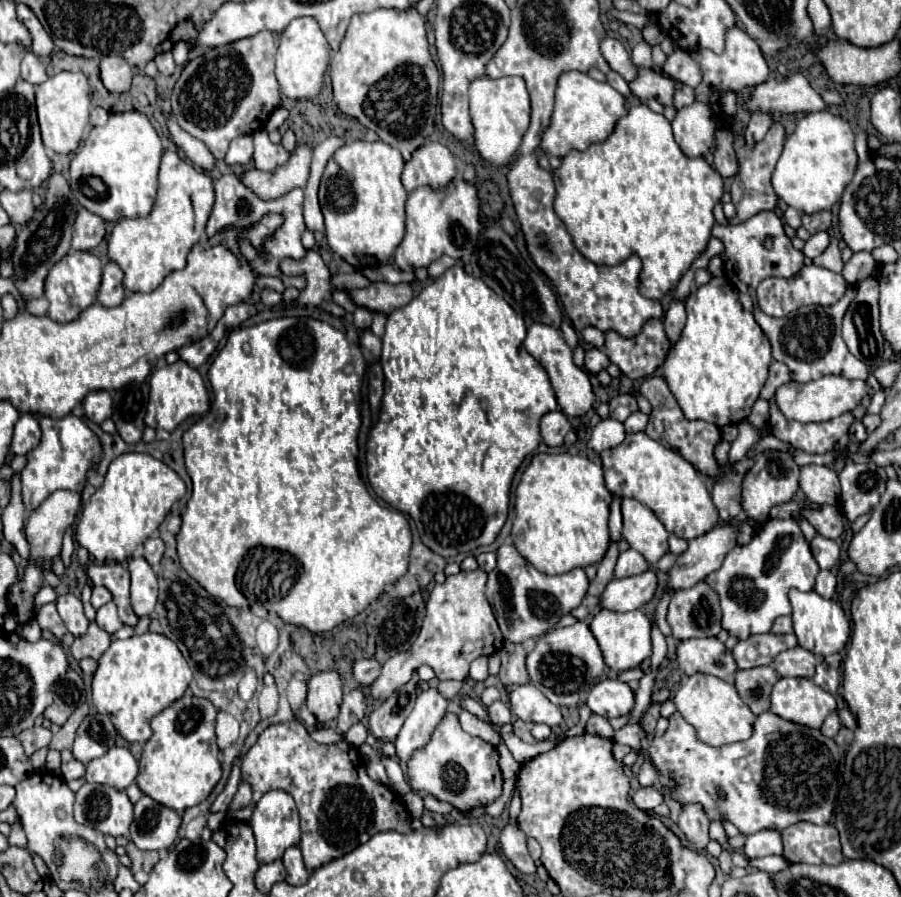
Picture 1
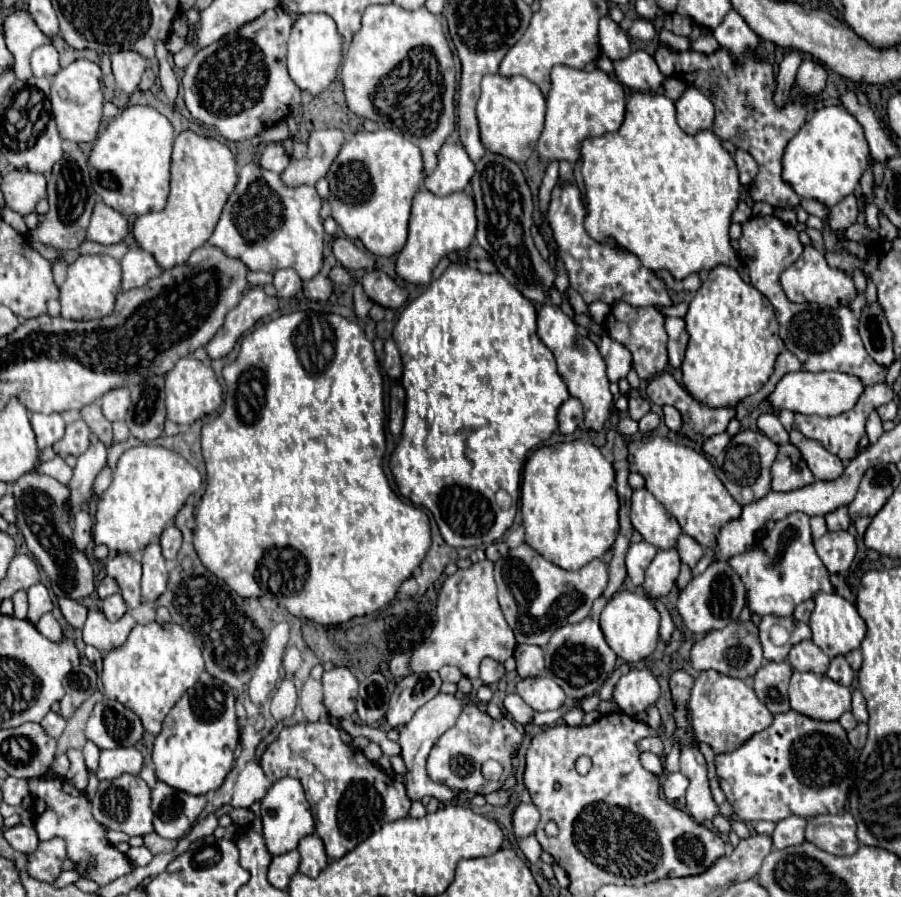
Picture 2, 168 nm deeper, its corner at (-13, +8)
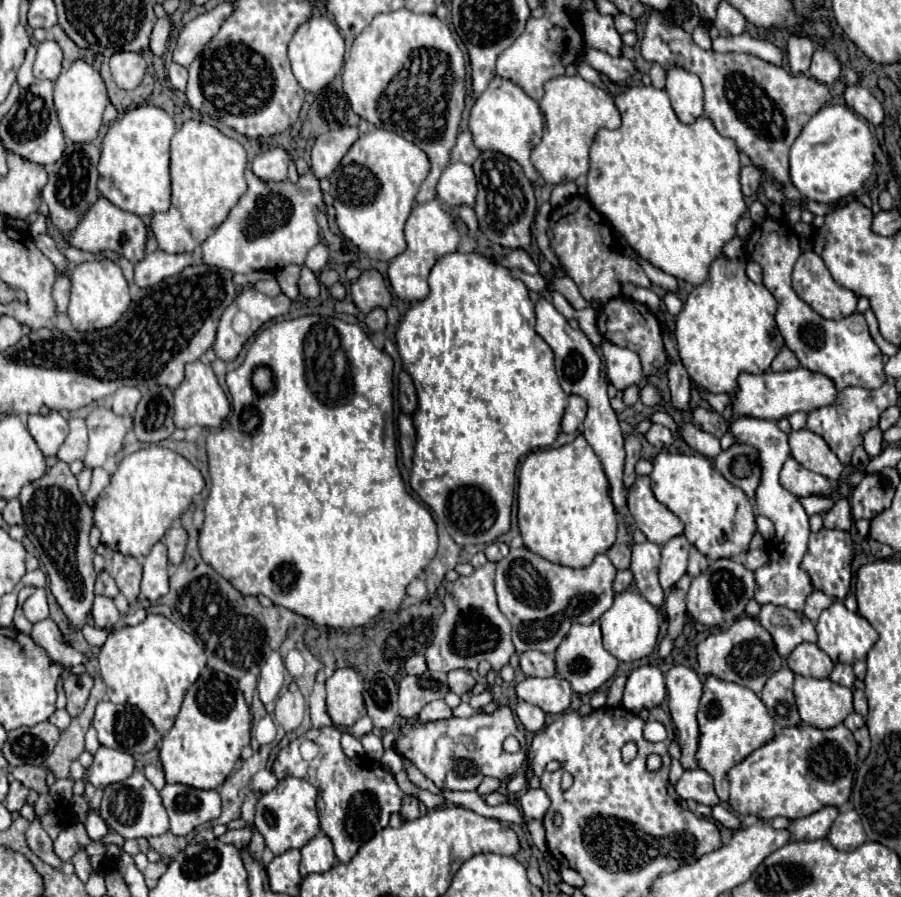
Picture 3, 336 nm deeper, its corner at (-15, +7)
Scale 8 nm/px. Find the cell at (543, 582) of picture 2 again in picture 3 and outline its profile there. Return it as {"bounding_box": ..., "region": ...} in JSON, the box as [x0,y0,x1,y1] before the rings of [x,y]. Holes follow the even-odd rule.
{"bounding_box":[496,548,616,654],"region":[[[510,548],[510,554],[496,566],[496,594],[502,614],[512,624],[516,650],[554,654],[572,624],[592,624],[612,606],[614,576],[616,568],[606,554],[598,554],[590,566],[574,570],[548,562],[528,548]]]}

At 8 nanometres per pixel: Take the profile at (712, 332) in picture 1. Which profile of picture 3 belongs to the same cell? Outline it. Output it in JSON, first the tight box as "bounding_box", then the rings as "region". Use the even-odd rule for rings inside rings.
{"bounding_box":[674,256,784,394],"region":[[[726,256],[716,258],[710,264],[710,274],[708,274],[706,282],[696,286],[690,292],[682,312],[676,318],[674,336],[676,336],[678,356],[680,356],[682,364],[686,366],[690,380],[696,386],[700,386],[712,394],[722,394],[722,392],[734,394],[734,392],[738,392],[738,376],[742,372],[764,374],[770,368],[776,354],[784,346],[784,338],[780,336],[780,332],[776,328],[776,320],[774,320],[776,306],[778,306],[776,298],[764,286],[754,284],[746,276],[744,268],[746,268],[746,264],[740,260],[730,260]]]}

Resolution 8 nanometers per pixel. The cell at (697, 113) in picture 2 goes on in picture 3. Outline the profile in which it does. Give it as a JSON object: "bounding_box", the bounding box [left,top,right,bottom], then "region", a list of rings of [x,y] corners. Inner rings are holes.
{"bounding_box":[666,68,704,124],"region":[[[672,68],[666,78],[666,92],[682,124],[692,124],[704,114],[704,92],[696,74],[684,72],[682,68]]]}

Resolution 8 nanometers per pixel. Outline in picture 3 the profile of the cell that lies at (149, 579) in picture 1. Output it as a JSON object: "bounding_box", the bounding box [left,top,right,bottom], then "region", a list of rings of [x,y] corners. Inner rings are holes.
{"bounding_box":[140,542,168,604],"region":[[[158,542],[144,560],[144,576],[140,592],[152,604],[164,594],[168,594],[168,558],[166,558],[166,546],[162,542]]]}

